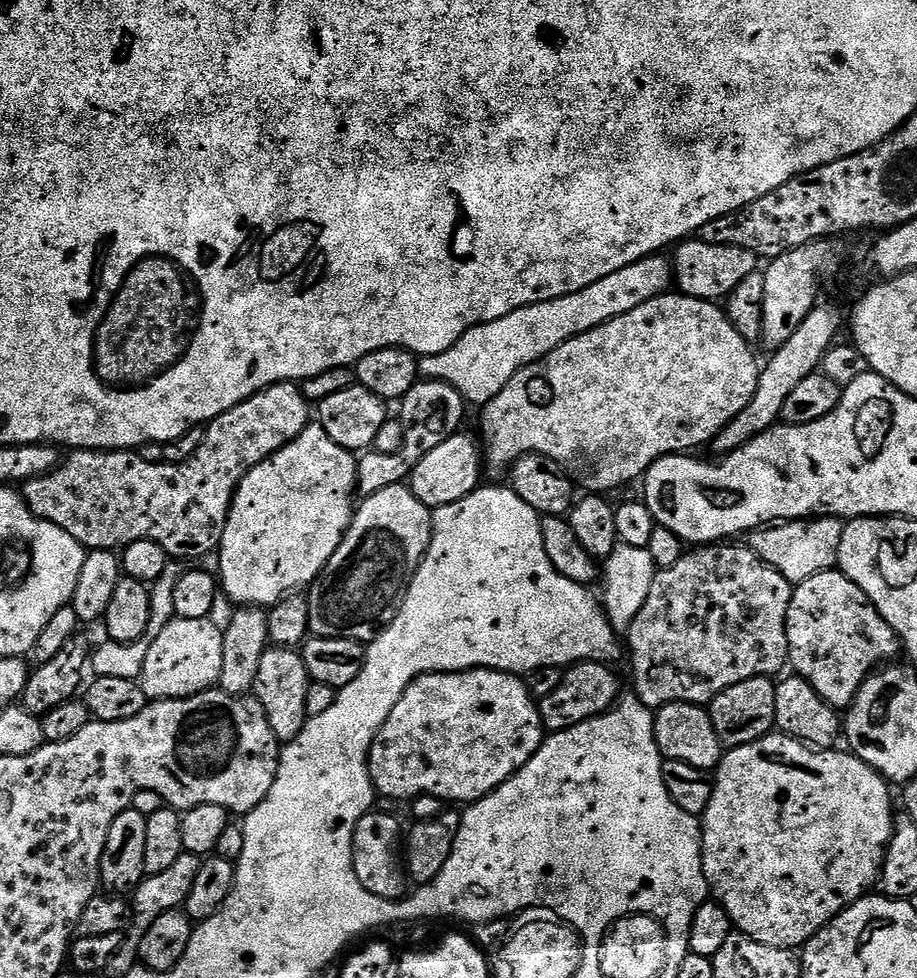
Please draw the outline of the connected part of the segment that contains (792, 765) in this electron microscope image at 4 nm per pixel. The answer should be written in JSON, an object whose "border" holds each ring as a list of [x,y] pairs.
{"border":[[[769,734],[746,746],[727,749],[715,769],[710,806],[702,817],[704,873],[708,879],[711,895],[716,903],[721,904],[726,910],[726,914],[730,914],[733,925],[745,936],[754,938],[766,946],[799,949],[808,943],[810,937],[823,930],[839,912],[846,911],[850,905],[869,895],[877,887],[880,871],[888,853],[888,843],[892,837],[894,811],[892,812],[891,790],[893,789],[889,781],[872,769],[869,764],[852,755],[851,751],[840,751],[817,750],[809,748],[801,740],[795,740],[793,736]]]}

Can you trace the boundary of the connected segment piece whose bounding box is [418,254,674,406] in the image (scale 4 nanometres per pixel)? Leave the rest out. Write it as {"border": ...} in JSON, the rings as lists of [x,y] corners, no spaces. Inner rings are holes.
{"border":[[[664,254],[647,256],[618,270],[618,274],[606,274],[602,282],[594,282],[594,286],[586,286],[586,290],[578,290],[578,294],[566,294],[566,298],[554,298],[550,302],[526,306],[522,310],[506,314],[506,318],[474,326],[466,334],[462,334],[462,338],[458,338],[458,342],[450,346],[450,350],[442,354],[419,357],[420,376],[426,380],[441,380],[444,384],[454,386],[454,390],[458,390],[458,394],[462,394],[462,398],[469,405],[489,404],[528,364],[538,363],[543,356],[550,355],[555,348],[576,336],[586,334],[622,314],[630,314],[630,310],[638,310],[638,306],[654,298],[671,293],[674,288],[674,264],[666,257]]]}

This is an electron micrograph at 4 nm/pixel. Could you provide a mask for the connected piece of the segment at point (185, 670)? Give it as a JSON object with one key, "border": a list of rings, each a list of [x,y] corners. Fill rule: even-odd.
{"border":[[[174,618],[152,640],[150,651],[146,654],[146,666],[142,666],[139,684],[142,694],[149,702],[154,700],[181,700],[197,696],[203,692],[213,691],[219,685],[222,674],[222,646],[224,645],[224,628],[215,624],[212,618]]]}

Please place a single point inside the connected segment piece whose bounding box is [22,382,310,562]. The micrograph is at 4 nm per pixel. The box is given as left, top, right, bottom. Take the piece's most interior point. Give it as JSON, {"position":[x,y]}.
{"position":[105,499]}

